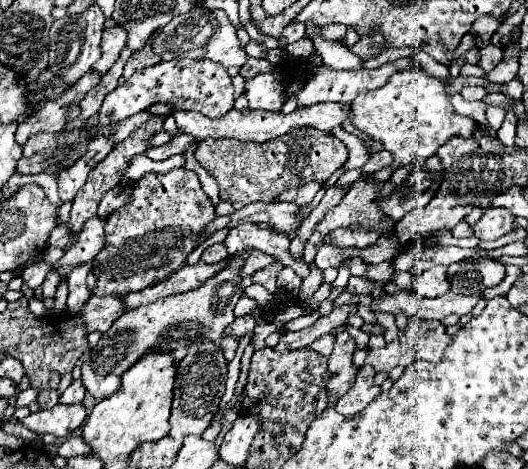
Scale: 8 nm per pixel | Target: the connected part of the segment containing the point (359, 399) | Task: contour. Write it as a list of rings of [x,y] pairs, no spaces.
[[[363,366],[359,370],[351,390],[335,402],[335,410],[343,416],[359,414],[381,392],[379,386],[375,386],[373,376],[375,376],[375,370],[371,366]]]

